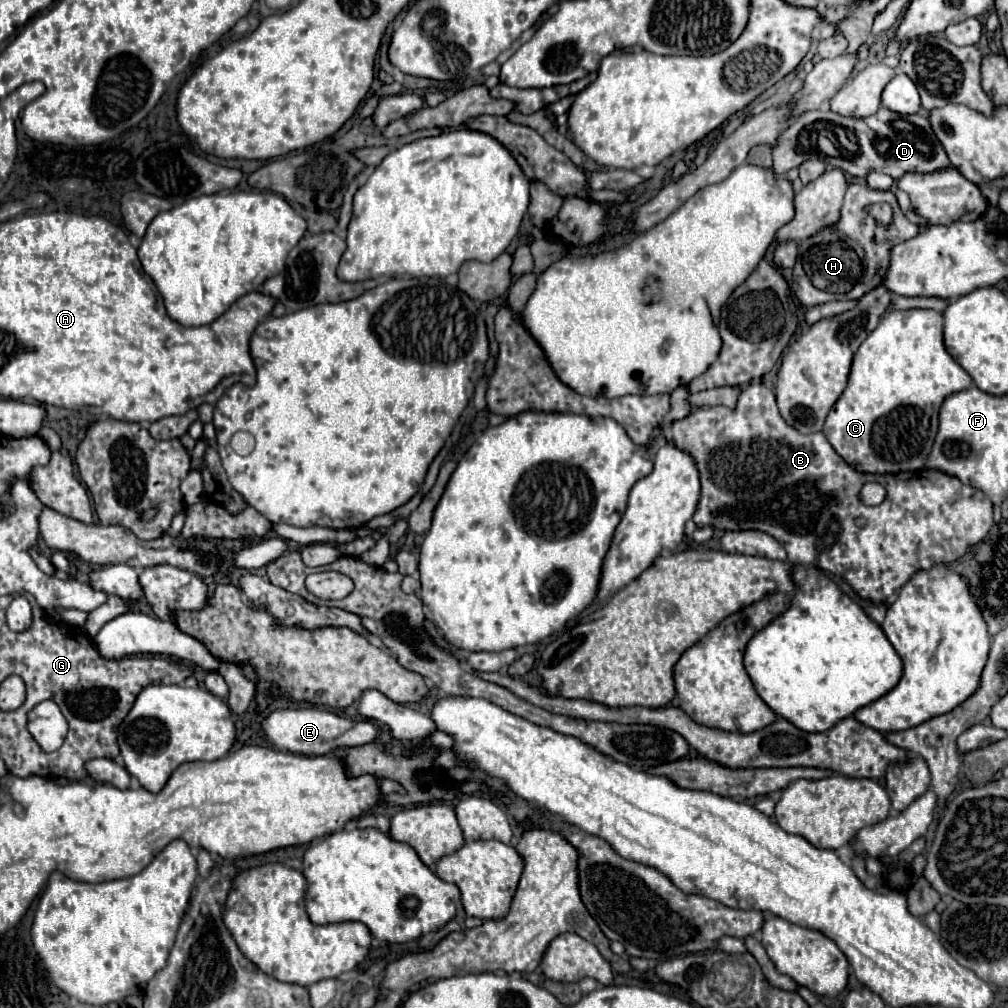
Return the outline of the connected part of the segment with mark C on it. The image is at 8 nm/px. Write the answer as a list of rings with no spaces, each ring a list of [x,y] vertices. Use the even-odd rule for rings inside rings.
[[[890,310],[856,350],[848,386],[832,406],[824,424],[824,434],[842,460],[856,466],[858,472],[886,474],[924,468],[938,432],[940,404],[946,396],[972,386],[970,374],[944,348],[942,324],[942,312],[936,310]]]

